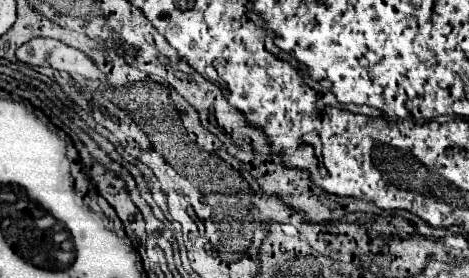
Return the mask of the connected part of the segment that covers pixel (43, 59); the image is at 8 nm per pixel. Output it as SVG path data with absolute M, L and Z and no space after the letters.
M31 38L21 48L17 48L17 60L31 66L49 66L55 70L65 70L69 74L83 76L87 80L107 82L107 74L97 66L97 62L79 48L61 44L53 38Z

